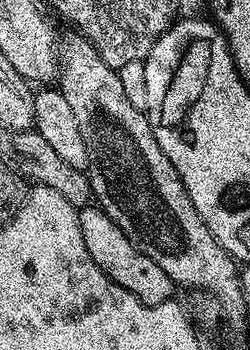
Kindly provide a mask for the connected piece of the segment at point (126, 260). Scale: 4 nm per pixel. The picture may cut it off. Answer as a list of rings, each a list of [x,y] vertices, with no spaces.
[[[85,205],[79,208],[79,213],[86,253],[94,257],[94,265],[98,265],[98,269],[102,269],[102,273],[110,277],[110,281],[122,285],[122,289],[134,293],[134,297],[138,297],[138,301],[146,305],[162,305],[173,298],[174,284],[166,269],[162,269],[162,265],[154,261],[154,257],[143,255],[99,205]]]

